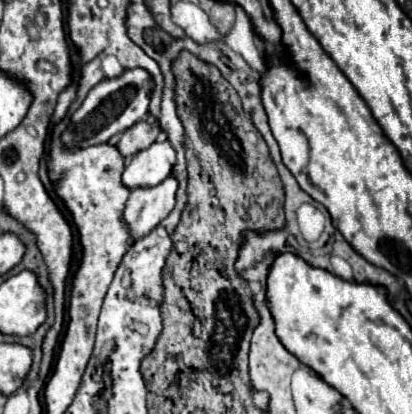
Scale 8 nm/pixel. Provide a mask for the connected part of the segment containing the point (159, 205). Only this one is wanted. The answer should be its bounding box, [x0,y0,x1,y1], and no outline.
[123,177,177,241]

